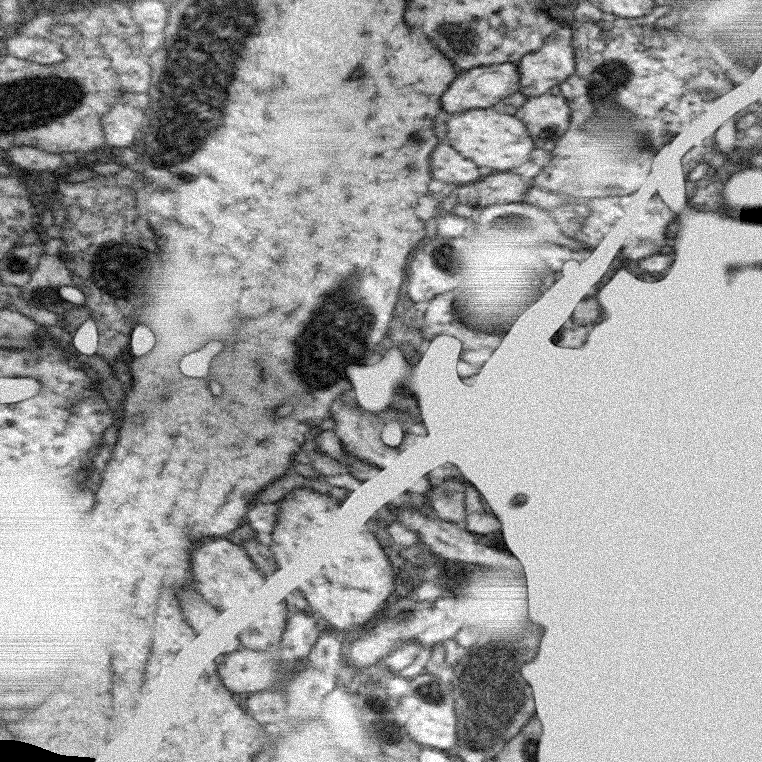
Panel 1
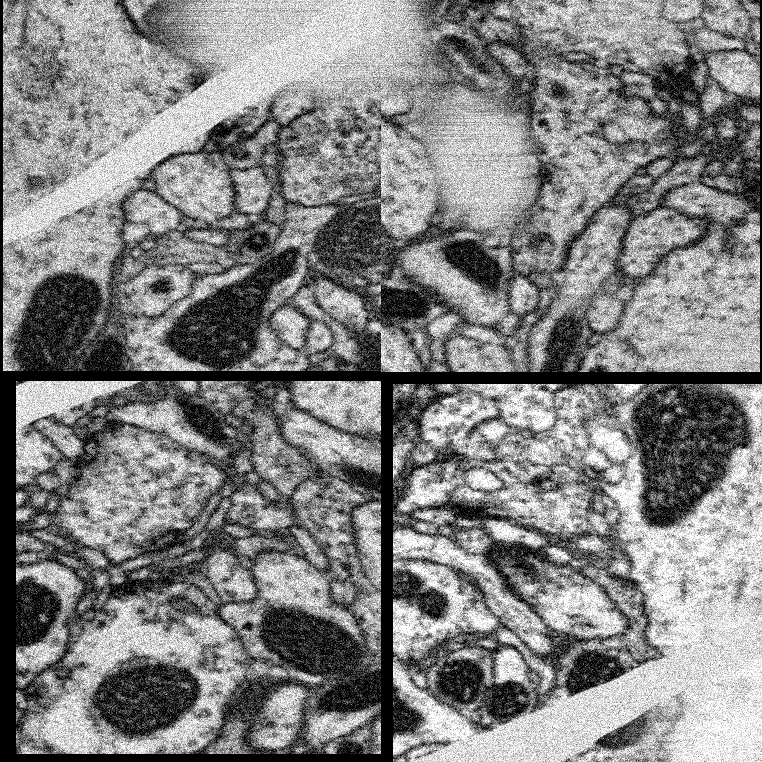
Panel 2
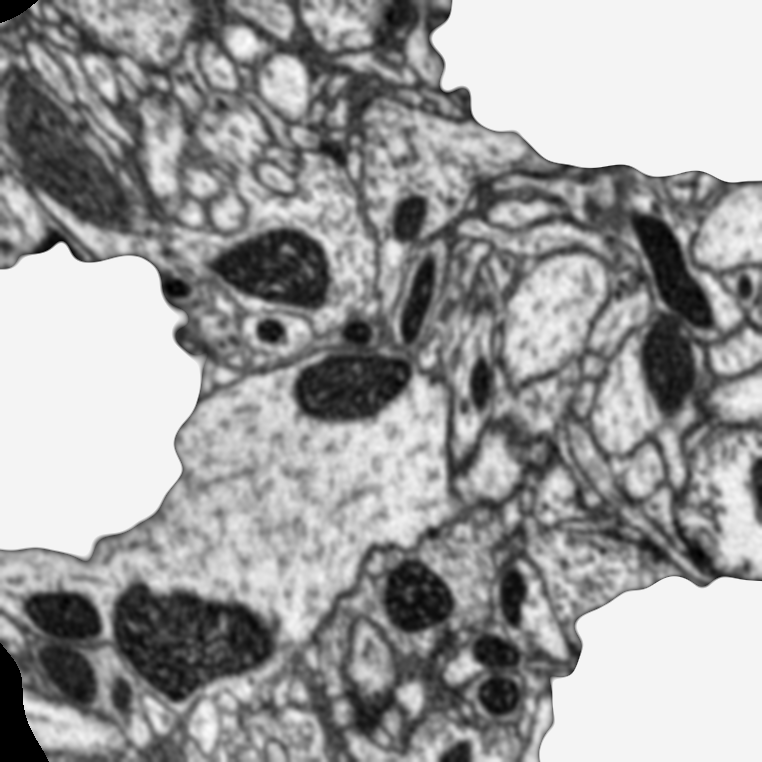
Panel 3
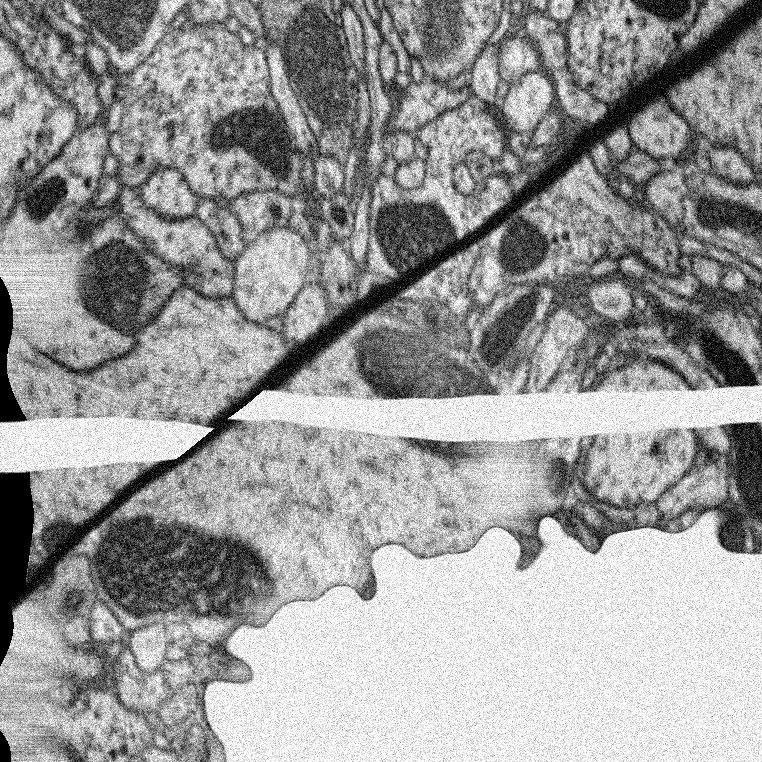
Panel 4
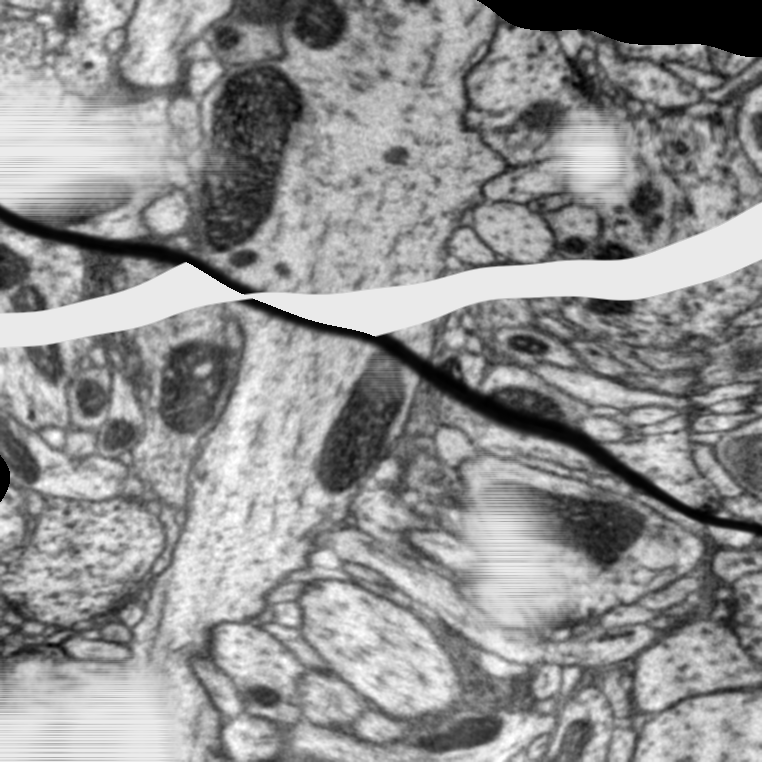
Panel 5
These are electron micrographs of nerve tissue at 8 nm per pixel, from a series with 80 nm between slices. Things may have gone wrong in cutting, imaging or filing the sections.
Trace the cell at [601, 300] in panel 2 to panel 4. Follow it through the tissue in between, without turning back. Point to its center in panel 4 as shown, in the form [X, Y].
[726, 163]

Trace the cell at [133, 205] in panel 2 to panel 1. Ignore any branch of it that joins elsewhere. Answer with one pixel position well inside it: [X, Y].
[448, 167]

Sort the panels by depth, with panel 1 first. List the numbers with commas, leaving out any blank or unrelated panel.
1, 5, 4, 3, 2

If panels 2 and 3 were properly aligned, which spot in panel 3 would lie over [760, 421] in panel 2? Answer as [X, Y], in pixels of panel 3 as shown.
[116, 579]

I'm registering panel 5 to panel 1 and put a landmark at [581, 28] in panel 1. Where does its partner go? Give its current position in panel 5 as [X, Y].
[626, 123]

